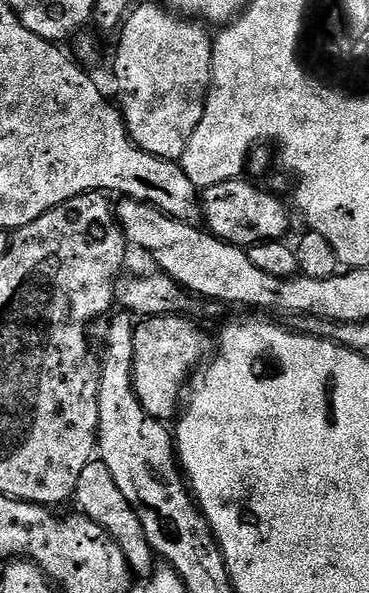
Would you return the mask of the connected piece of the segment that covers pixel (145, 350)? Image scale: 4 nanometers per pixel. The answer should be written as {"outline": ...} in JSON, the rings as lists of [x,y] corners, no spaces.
{"outline":[[[178,314],[147,317],[135,328],[133,385],[145,413],[160,421],[176,418],[181,407],[181,396],[193,372],[200,366],[199,358],[208,354],[202,333],[183,318],[187,317],[180,317]]]}

